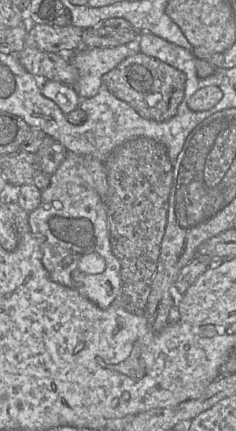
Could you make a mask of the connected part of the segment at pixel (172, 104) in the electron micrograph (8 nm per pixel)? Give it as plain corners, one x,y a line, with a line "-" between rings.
137,52
102,77
102,85
115,97
126,102
142,117
156,122
171,119
184,98
185,74
157,58

